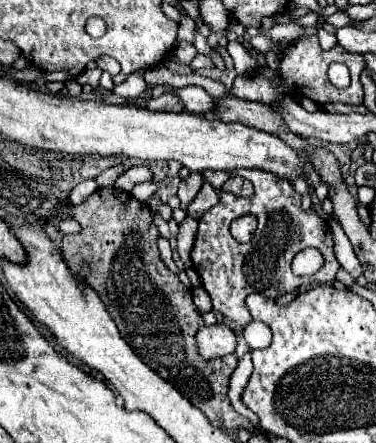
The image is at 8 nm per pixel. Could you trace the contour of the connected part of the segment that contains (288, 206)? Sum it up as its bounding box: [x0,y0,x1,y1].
[192,169,340,327]

